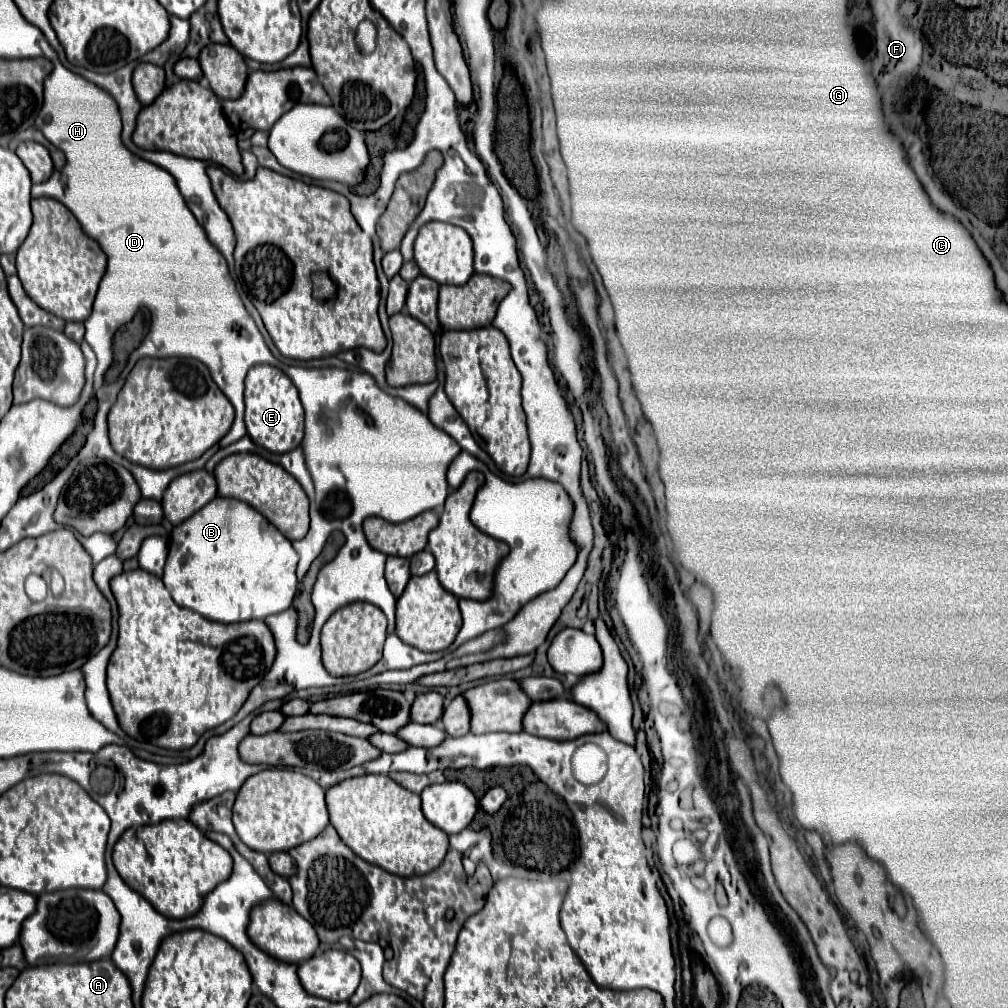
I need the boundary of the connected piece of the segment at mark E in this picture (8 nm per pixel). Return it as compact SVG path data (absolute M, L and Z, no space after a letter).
M268 364L252 366L246 374L244 400L246 400L246 430L254 444L278 454L300 446L304 436L304 410L296 386L280 368Z

